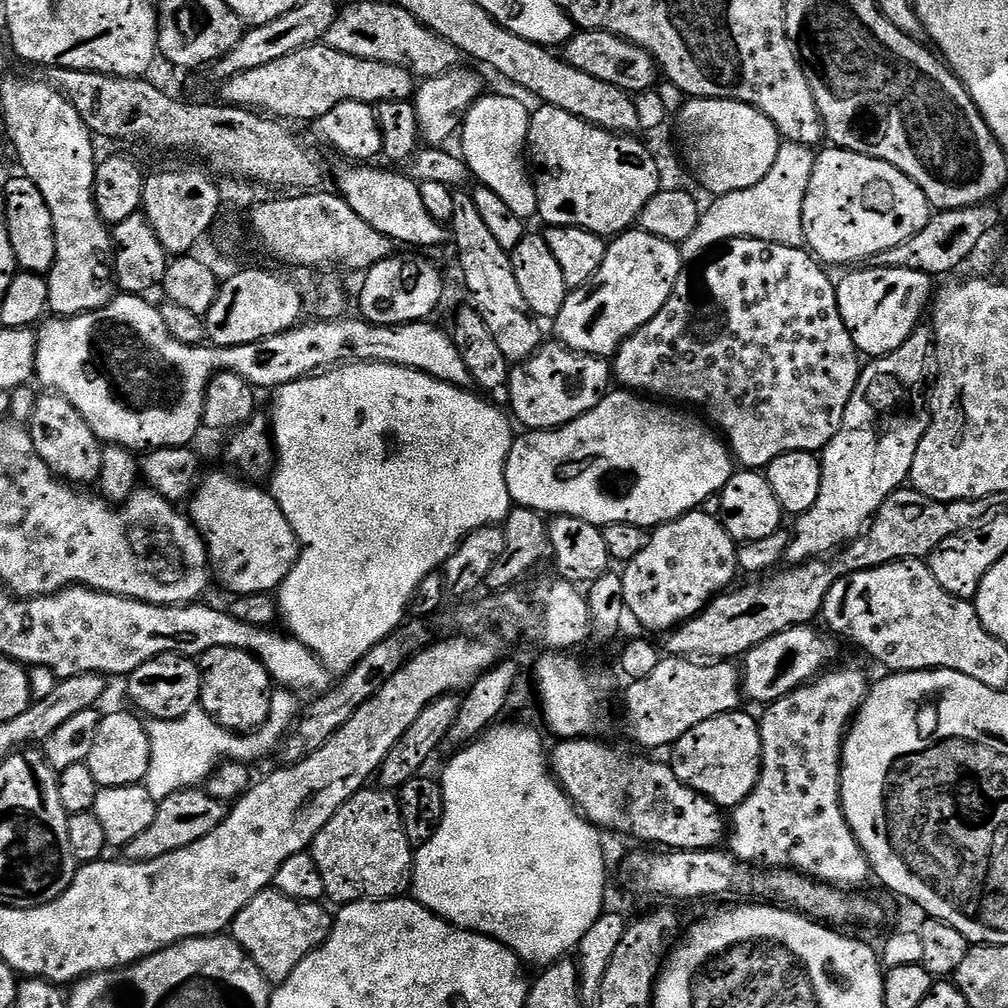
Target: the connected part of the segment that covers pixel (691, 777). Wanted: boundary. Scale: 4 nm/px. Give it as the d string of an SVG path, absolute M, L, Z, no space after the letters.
M744 711L727 712L694 726L694 730L682 734L680 741L671 749L670 763L674 774L678 774L686 786L714 801L721 810L737 808L754 790L760 777L760 726L755 715L752 717Z

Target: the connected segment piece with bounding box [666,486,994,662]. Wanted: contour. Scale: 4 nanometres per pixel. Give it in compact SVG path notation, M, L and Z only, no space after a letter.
M905 486L890 494L868 521L868 527L831 558L813 558L788 566L759 582L752 582L749 588L717 596L695 618L667 633L667 655L697 662L732 662L743 658L751 648L766 642L766 638L774 638L774 634L782 630L811 625L815 621L812 619L821 615L830 586L843 576L892 564L895 560L927 558L946 538L962 534L989 519L994 512L992 504L991 499L935 500Z

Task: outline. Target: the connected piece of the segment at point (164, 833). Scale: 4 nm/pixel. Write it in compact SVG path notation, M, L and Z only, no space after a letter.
M199 787L183 788L170 794L156 805L156 817L150 822L147 830L142 830L134 842L125 844L122 849L123 859L134 862L150 862L154 858L162 858L162 854L174 854L174 850L182 850L214 831L224 821L226 805L221 800L210 798L206 790Z

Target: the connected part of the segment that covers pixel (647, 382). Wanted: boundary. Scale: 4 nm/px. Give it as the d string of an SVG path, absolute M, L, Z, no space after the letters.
M743 236L719 245L711 255L689 268L692 268L689 272L688 269L681 271L666 306L662 306L662 310L658 310L651 322L639 328L629 340L620 345L614 357L615 383L621 389L631 390L636 394L649 392L652 396L665 396L666 399L677 400L680 404L693 404L694 407L701 408L721 428L719 431L727 443L729 452L732 453L733 461L741 469L767 469L768 464L774 462L774 458L791 452L823 453L830 438L838 434L842 418L846 418L846 406L850 406L850 398L860 381L862 356L850 338L850 330L846 330L842 322L842 314L838 310L836 284L823 272L825 269L821 261L804 248L782 246L773 240Z

